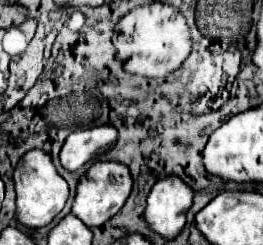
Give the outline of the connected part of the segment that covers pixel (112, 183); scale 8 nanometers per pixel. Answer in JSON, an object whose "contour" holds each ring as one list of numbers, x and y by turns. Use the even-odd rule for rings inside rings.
{"contour":[[96,162,80,178,80,184,76,188,76,198,74,198,74,204,72,204,72,214,76,218,80,218,88,228,100,228,122,208,130,190,132,190,132,180,130,180,130,172,124,164]]}

